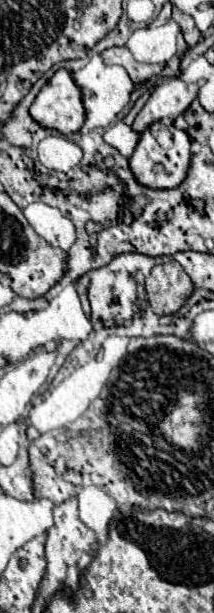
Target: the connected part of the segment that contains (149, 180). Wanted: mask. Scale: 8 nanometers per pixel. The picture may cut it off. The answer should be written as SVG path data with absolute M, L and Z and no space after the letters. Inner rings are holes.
M170 125L168 131L172 133L172 147L170 149L162 149L156 143L154 131L148 127L140 135L140 141L138 141L134 153L128 159L128 165L130 165L132 175L144 187L150 187L150 189L174 189L186 177L186 171L188 171L188 165L190 165L190 157L192 157L192 153L190 153L190 137L188 137L186 131L180 131L174 125Z

